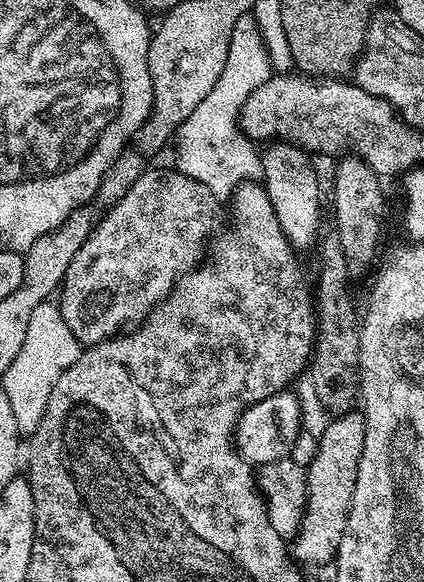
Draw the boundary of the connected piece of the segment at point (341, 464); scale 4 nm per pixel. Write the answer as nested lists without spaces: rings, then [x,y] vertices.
[[[350,410],[331,420],[319,438],[311,464],[306,467],[307,503],[291,546],[292,557],[304,565],[330,563],[338,552],[353,487],[356,486],[357,466],[364,452],[365,418],[362,411]]]

